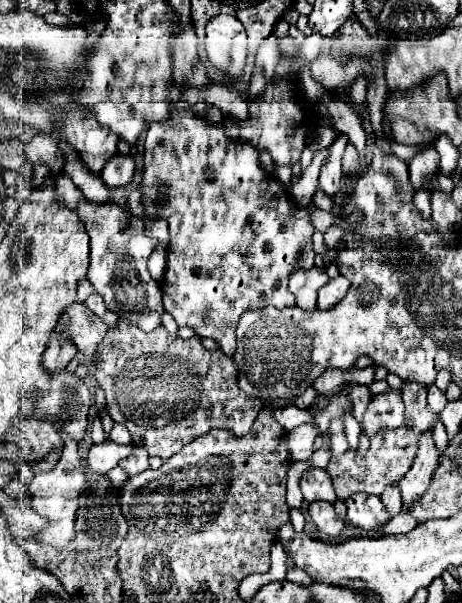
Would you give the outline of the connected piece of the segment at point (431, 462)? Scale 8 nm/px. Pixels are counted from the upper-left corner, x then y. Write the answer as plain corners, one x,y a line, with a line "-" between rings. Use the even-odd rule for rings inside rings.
427,431
419,437
419,449
417,449
413,467
399,483
401,497
403,497
403,509
401,509
403,513
407,513
409,507
423,497
437,465
439,465
439,459
437,459
437,447
433,443
433,433

